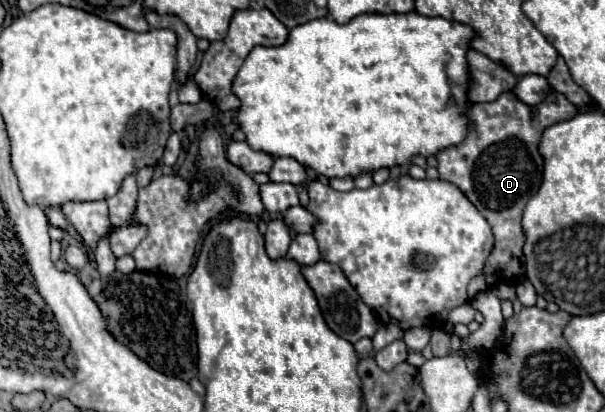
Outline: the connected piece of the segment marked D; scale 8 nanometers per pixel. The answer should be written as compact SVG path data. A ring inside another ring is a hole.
M552 91L540 105L530 107L526 103L522 103L514 93L504 93L500 95L500 99L492 101L492 103L476 103L468 109L468 117L474 125L474 129L468 133L468 137L458 145L458 147L448 147L444 151L440 151L438 157L438 173L440 179L450 181L454 185L460 187L460 191L474 203L474 207L486 217L486 221L490 223L494 237L496 237L496 245L484 265L484 273L476 279L470 281L468 285L468 295L470 299L480 293L480 291L490 291L500 283L512 283L518 285L520 281L524 281L526 273L524 273L524 241L526 241L526 233L522 229L522 209L524 205L538 193L540 183L542 183L542 171L544 171L544 159L540 155L540 139L546 127L564 121L564 119L572 119L576 117L580 111L576 105L568 103L568 99L556 91ZM510 135L518 139L518 143L510 143Z

